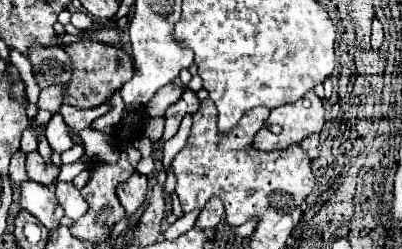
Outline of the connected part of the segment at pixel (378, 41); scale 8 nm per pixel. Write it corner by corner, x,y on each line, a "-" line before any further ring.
374,18
372,21
372,26
371,26
371,47
374,50
377,50
380,48
384,41
384,30
381,22
377,19

